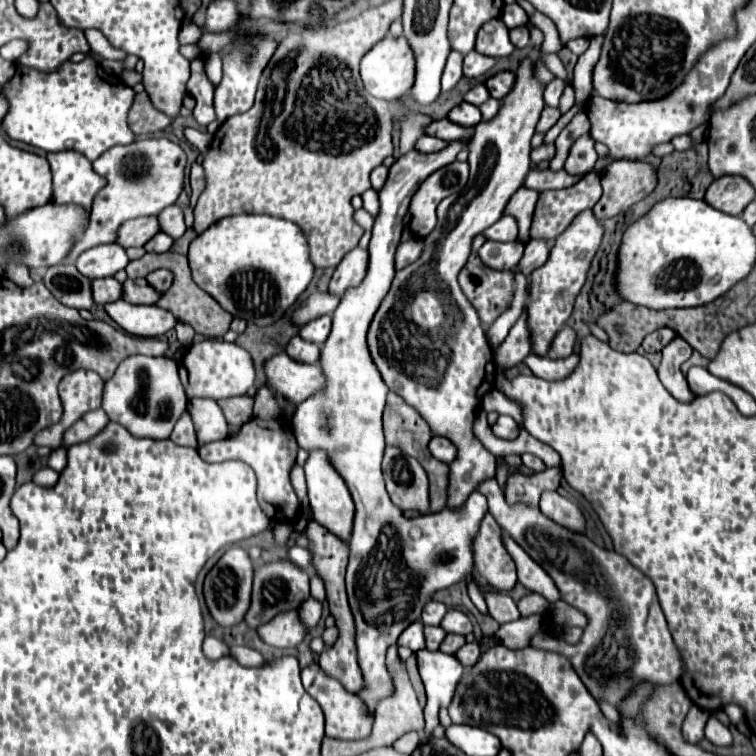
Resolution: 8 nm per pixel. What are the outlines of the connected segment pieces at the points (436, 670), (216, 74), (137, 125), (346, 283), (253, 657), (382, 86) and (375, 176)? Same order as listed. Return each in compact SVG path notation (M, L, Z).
M426 648L416 652L416 660L422 682L428 688L428 704L424 708L426 743L432 730L438 726L438 710L448 708L448 702L452 702L452 694L456 690L456 682L462 678L464 666L460 666L460 662L456 662L456 658L450 654L440 650L430 652Z
M210 54L206 58L206 74L208 74L210 82L214 86L218 86L218 82L222 80L222 58L220 58L220 54Z
M140 92L134 96L132 108L128 112L128 128L134 134L152 134L158 130L164 130L166 126L172 124L172 118L160 114L160 110L156 110L150 102L150 98Z
M354 248L352 252L348 252L342 262L338 264L338 268L334 270L334 276L330 280L328 292L342 298L344 292L348 288L358 286L368 270L368 252L362 248Z
M230 648L230 654L244 666L262 666L264 658L252 648Z
M386 36L384 40L380 40L360 62L360 74L362 74L362 82L364 88L382 100L396 100L402 98L406 94L410 94L412 86L414 86L414 76L416 76L416 62L414 62L414 52L408 44L408 40L404 36Z
M386 166L374 168L374 170L372 170L372 176L370 176L372 188L374 188L374 190L380 190L380 188L384 186L384 182L386 182L386 176L388 176L388 168L386 168Z

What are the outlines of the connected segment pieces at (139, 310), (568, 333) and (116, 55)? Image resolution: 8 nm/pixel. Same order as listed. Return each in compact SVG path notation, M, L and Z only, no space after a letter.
M116 300L106 304L108 316L134 336L162 336L176 326L176 318L172 312L158 306L136 306L124 300Z
M564 326L564 328L556 334L556 338L552 340L550 350L548 350L548 358L552 358L552 360L568 358L568 356L574 352L574 342L576 342L574 330L570 330L568 326Z
M86 30L86 40L90 44L90 48L96 52L96 54L102 54L106 60L122 60L126 54L122 50L116 50L108 44L108 40L98 32L98 30Z

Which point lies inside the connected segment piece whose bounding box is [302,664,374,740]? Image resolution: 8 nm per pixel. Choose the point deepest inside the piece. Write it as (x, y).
(346, 718)

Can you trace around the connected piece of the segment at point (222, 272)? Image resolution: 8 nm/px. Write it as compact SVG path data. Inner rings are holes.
M258 214L228 216L190 242L192 280L232 316L258 326L276 322L306 290L314 276L300 228L288 220Z

